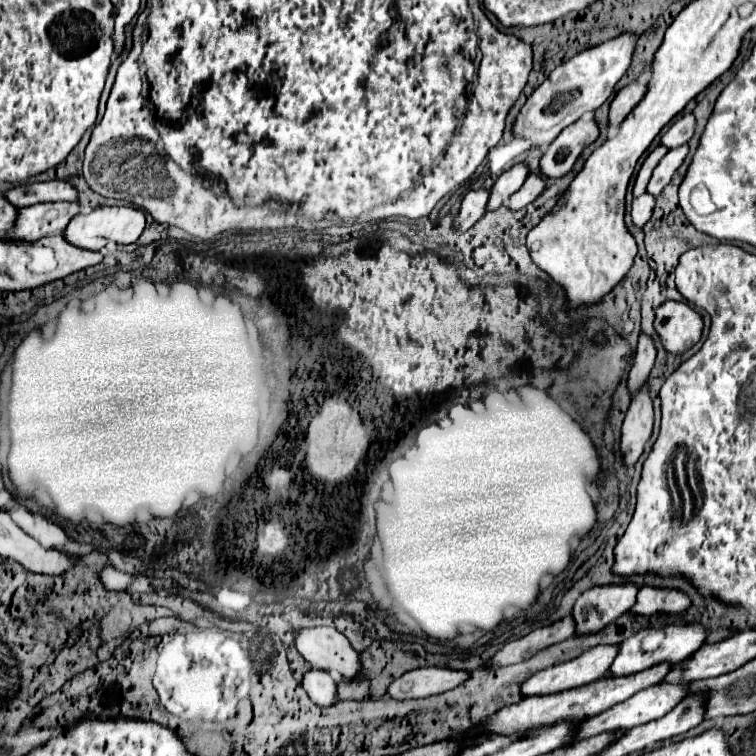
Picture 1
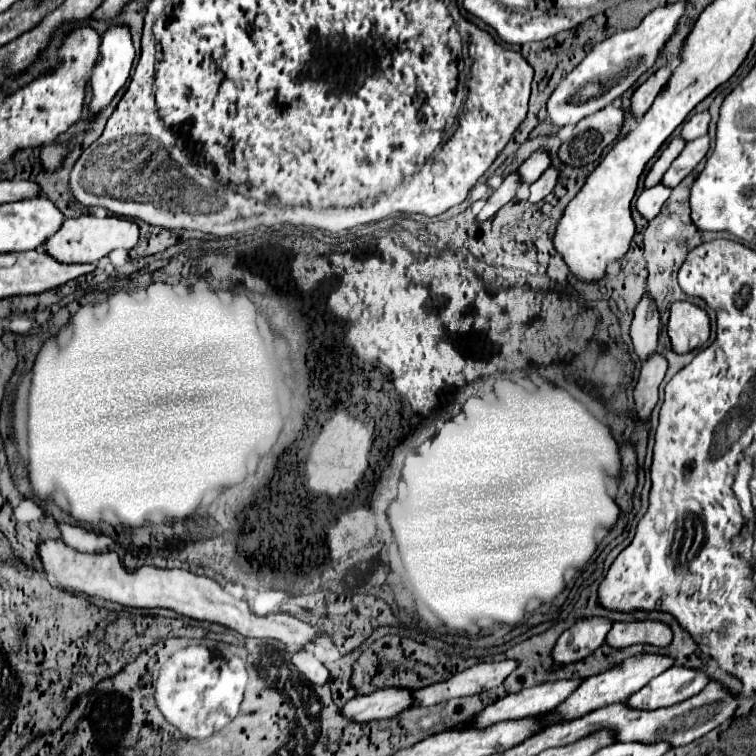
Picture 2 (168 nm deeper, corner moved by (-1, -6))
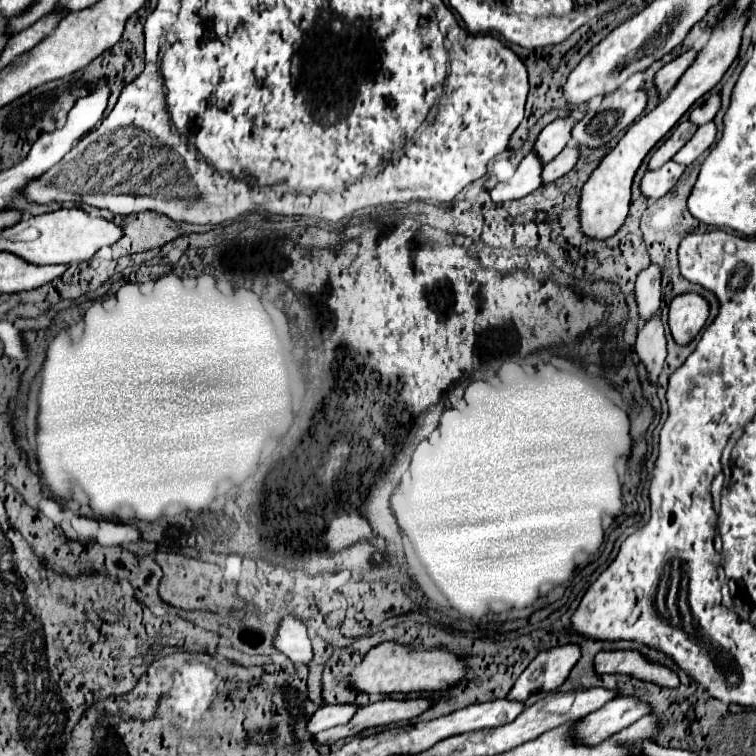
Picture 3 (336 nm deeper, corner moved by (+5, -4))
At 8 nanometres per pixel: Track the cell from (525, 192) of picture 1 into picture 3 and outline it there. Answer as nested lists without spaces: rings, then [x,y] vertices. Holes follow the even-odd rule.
[[[569,142],[561,154],[557,154],[549,164],[545,164],[543,172],[541,172],[541,180],[543,184],[549,184],[561,176],[565,176],[577,162],[577,146],[573,142]]]

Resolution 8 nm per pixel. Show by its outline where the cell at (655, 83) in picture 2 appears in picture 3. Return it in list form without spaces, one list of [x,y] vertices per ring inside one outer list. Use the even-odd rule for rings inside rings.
[[[689,50],[689,52],[681,54],[681,56],[677,56],[675,60],[671,60],[669,64],[665,64],[665,66],[655,74],[653,84],[655,84],[657,94],[659,94],[661,98],[665,98],[665,96],[671,92],[671,88],[675,86],[675,82],[681,78],[681,74],[683,74],[683,72],[691,66],[691,62],[695,60],[695,54],[697,54],[697,50]]]

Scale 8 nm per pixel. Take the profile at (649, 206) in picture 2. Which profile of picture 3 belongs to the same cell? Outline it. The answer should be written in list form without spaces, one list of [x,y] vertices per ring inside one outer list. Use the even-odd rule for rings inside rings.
[[[667,162],[663,168],[653,170],[653,172],[645,172],[643,180],[641,180],[641,194],[647,200],[657,200],[661,196],[665,196],[679,180],[679,176],[683,174],[683,166],[675,164],[675,162]]]

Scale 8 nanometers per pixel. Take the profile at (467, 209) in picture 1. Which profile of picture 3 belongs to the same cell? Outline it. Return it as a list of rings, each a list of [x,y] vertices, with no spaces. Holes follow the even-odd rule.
[[[529,152],[517,166],[515,174],[507,182],[501,182],[491,190],[491,200],[499,204],[505,200],[517,200],[517,198],[531,194],[533,190],[541,186],[541,168],[543,166],[537,154]]]

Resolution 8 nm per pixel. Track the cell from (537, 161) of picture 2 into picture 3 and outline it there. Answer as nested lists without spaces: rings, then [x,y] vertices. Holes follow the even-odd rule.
[[[559,118],[541,130],[541,134],[533,146],[533,152],[537,152],[537,156],[541,156],[543,164],[553,160],[565,148],[565,144],[571,138],[571,128],[573,128],[571,118]]]

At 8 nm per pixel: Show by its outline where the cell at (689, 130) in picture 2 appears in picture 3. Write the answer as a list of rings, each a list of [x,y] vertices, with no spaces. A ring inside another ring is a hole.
[[[713,94],[705,104],[693,108],[693,112],[689,114],[689,120],[691,120],[693,124],[697,124],[697,126],[703,126],[703,124],[711,122],[713,116],[717,114],[717,110],[719,110],[719,104],[721,104],[721,102],[719,102],[719,94]]]

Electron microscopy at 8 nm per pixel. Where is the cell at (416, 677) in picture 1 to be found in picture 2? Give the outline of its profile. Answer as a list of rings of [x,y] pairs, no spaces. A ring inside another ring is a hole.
[[[387,688],[387,690],[375,690],[367,696],[355,696],[347,702],[347,706],[341,706],[339,712],[357,722],[373,722],[383,718],[393,718],[399,712],[407,710],[411,706],[411,690],[407,688]]]

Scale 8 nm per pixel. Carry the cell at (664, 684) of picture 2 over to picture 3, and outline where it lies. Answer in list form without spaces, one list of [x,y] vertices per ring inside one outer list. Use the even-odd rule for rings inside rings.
[[[617,696],[597,712],[585,716],[571,734],[579,742],[597,744],[647,714],[651,714],[651,706],[639,696]]]

